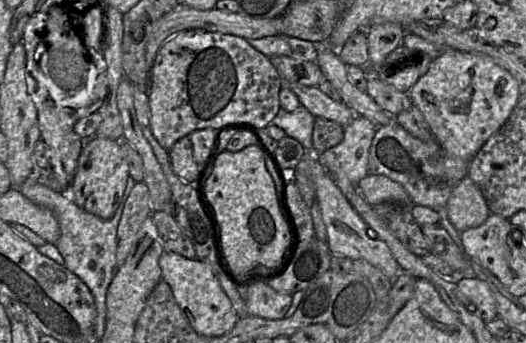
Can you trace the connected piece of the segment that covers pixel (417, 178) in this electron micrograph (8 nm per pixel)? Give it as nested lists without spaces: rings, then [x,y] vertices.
[[[399,124],[378,126],[370,148],[368,173],[384,175],[400,183],[407,191],[412,204],[426,206],[432,209],[440,209],[446,207],[454,187],[449,184],[448,179],[445,177],[443,157],[444,151],[436,139],[422,141],[412,136]]]

